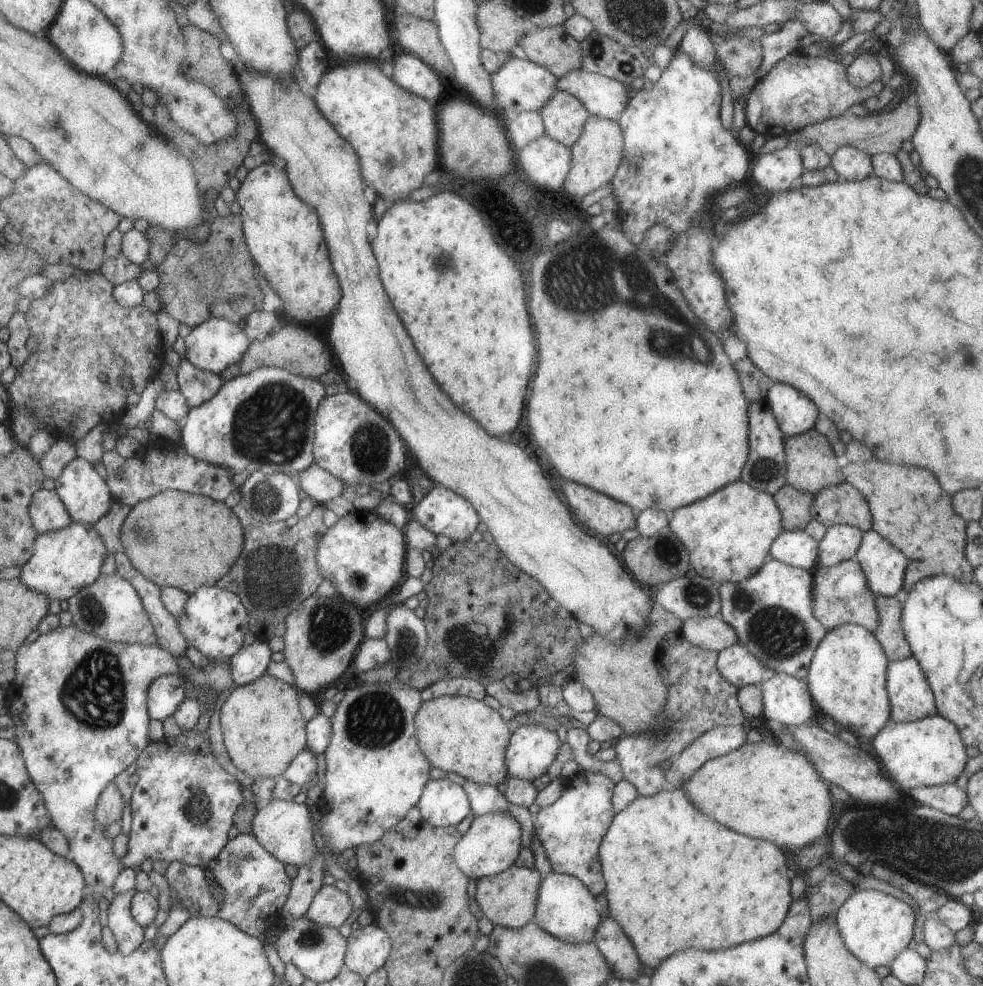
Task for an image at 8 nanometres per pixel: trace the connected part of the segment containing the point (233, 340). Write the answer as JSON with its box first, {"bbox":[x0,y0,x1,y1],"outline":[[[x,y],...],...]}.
{"bbox":[185,318,250,374],"outline":[[[210,318],[199,326],[194,326],[192,332],[185,338],[186,358],[195,368],[222,374],[232,364],[242,361],[248,351],[250,340],[240,325],[226,318]]]}

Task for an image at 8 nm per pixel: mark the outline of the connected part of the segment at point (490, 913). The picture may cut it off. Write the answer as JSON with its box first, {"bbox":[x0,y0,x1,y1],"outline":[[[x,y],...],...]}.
{"bbox":[474,865,542,928],"outline":[[[513,865],[505,872],[495,876],[486,876],[477,881],[476,896],[474,897],[484,917],[492,925],[504,928],[523,928],[526,924],[534,921],[536,914],[536,898],[538,898],[538,888],[542,882],[542,872],[534,868],[518,867]]]}

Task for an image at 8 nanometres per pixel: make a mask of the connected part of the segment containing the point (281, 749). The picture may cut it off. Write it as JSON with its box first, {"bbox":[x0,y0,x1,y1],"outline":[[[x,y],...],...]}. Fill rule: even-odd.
{"bbox":[220,674,307,779],"outline":[[[267,674],[251,684],[235,687],[220,708],[220,726],[228,756],[236,768],[253,779],[276,779],[304,751],[307,723],[300,712],[300,695],[295,686]]]}

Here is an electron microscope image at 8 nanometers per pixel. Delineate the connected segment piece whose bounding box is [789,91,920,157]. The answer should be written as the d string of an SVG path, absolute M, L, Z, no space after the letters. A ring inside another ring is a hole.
M911 92L897 108L889 112L878 111L868 112L866 116L852 116L852 114L842 113L836 117L818 122L817 124L806 126L802 130L790 135L790 145L799 152L806 144L816 144L822 148L830 157L840 146L852 146L861 152L872 157L874 154L885 153L896 155L905 141L910 141L920 123L920 108L918 108L918 96Z

